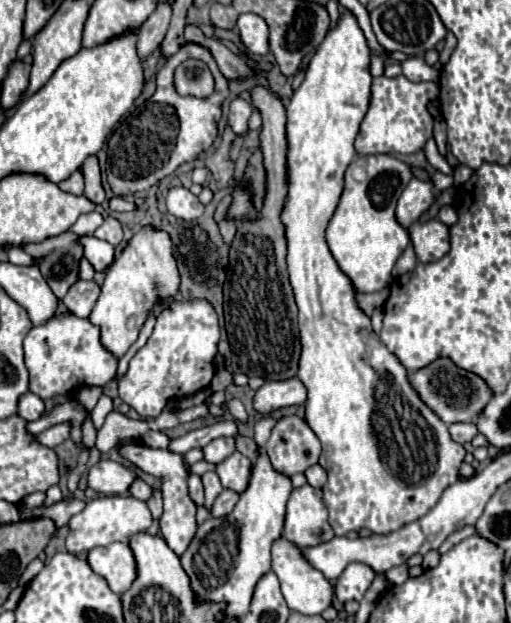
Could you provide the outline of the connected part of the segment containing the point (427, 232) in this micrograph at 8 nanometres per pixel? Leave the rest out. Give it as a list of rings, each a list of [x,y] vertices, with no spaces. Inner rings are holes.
[[[441,220],[411,224],[409,238],[413,242],[418,260],[424,264],[439,260],[449,250],[449,228]]]

